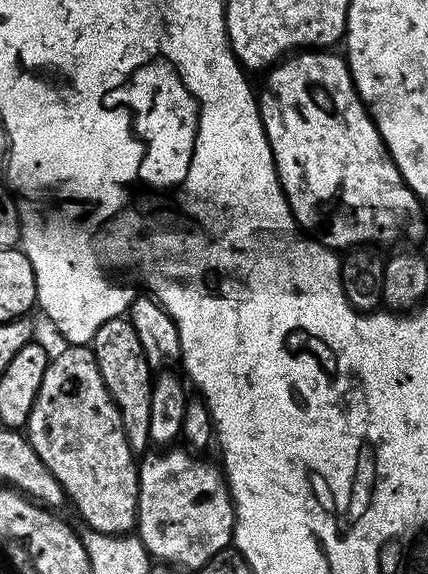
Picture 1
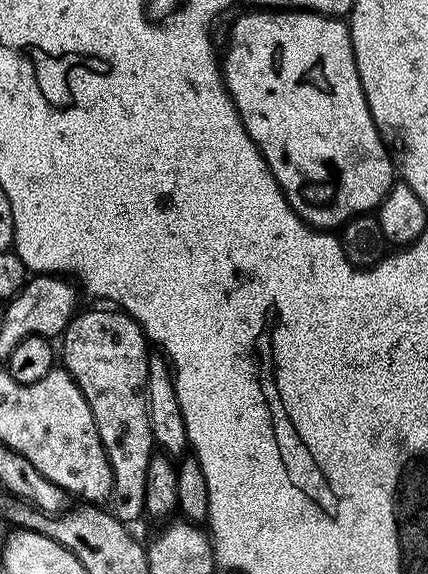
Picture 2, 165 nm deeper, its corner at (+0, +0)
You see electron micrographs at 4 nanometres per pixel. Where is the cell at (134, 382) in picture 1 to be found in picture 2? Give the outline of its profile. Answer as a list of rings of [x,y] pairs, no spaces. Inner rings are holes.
[[[96,308],[93,312],[81,311],[73,316],[72,321],[68,324],[68,329],[63,332],[62,339],[59,341],[61,344],[58,344],[58,356],[64,369],[70,373],[76,385],[82,390],[82,394],[94,414],[94,422],[98,426],[98,434],[102,438],[102,446],[108,455],[108,461],[112,467],[110,511],[122,523],[132,526],[135,525],[136,519],[144,516],[146,466],[150,466],[150,458],[154,455],[150,418],[148,417],[148,391],[146,390],[150,341],[144,331],[140,329],[140,323],[133,316],[129,316],[123,310],[104,308]]]

